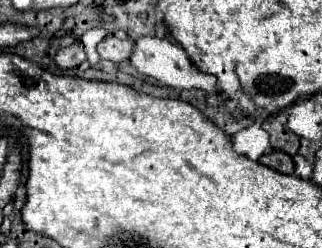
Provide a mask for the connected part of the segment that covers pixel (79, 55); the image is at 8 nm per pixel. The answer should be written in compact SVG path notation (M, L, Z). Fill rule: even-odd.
M80 41L60 49L54 57L54 61L58 63L60 69L72 69L72 67L78 67L80 63L86 61L86 53L84 53L84 45Z

